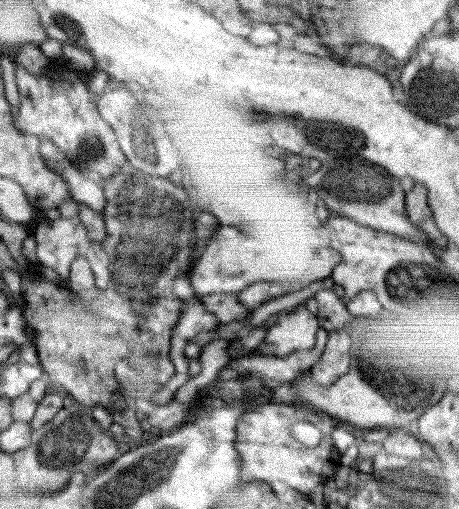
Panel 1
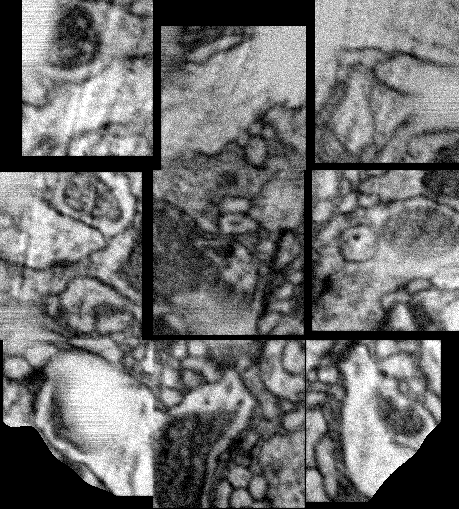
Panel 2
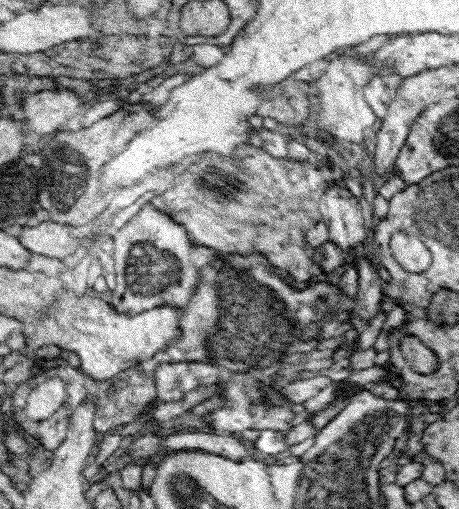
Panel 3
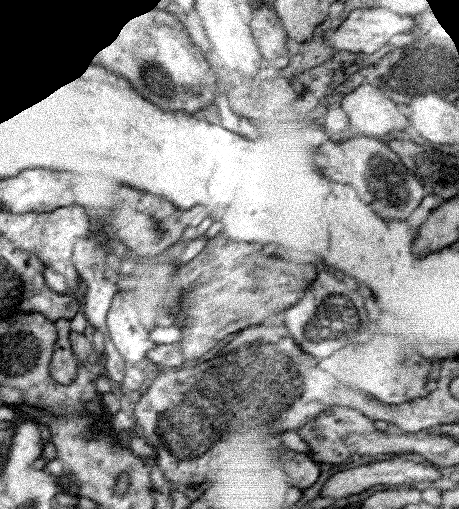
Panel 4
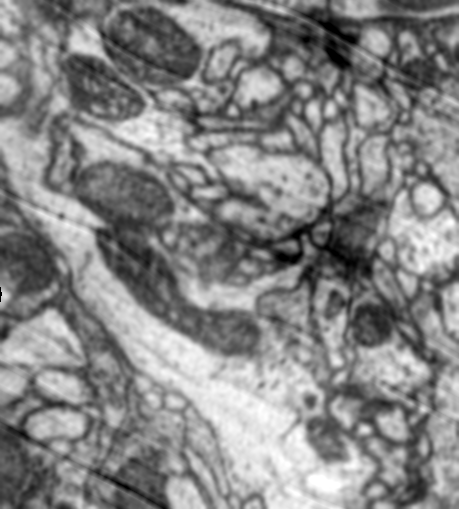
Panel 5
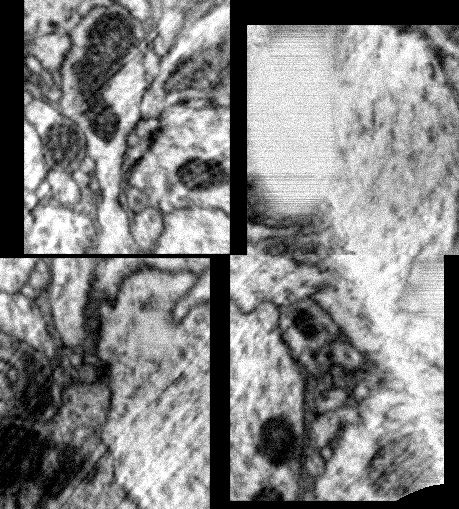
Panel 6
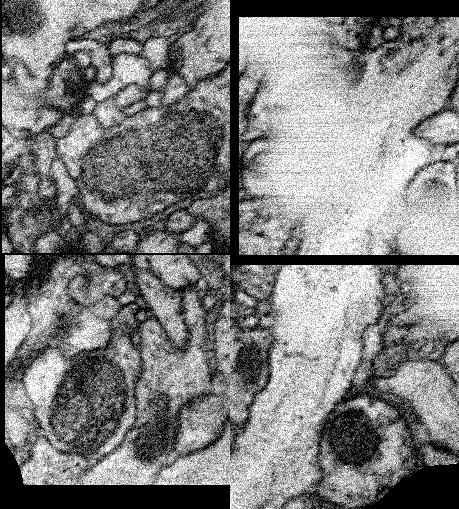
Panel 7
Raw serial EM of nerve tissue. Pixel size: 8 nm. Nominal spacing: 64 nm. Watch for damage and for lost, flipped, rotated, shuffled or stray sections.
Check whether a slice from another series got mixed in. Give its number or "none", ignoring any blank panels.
6

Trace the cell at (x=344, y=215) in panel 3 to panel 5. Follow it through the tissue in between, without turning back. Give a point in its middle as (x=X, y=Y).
(x=277, y=196)

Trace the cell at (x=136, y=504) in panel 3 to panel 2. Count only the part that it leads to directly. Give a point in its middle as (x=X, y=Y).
(x=14, y=367)

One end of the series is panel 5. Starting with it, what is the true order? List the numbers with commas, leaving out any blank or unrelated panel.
5, 1, 7, 4, 2, 3

